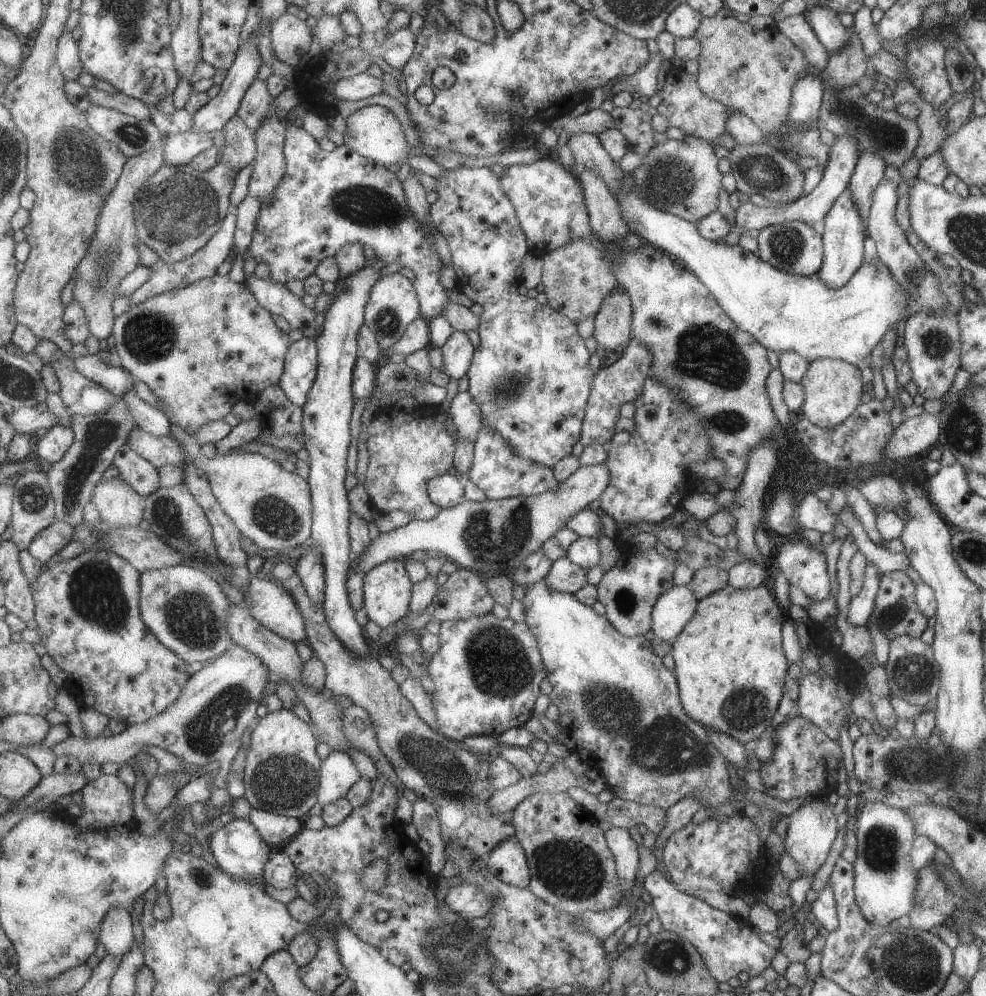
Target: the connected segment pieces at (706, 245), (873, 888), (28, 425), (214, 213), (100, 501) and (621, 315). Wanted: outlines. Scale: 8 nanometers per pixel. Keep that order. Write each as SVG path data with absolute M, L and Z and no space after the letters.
M624 174L621 190L616 194L615 200L618 202L620 213L625 220L625 227L630 228L633 225L635 234L642 238L644 244L653 246L671 258L679 258L682 265L689 268L709 289L717 304L733 321L733 324L739 330L751 334L763 348L775 352L777 356L781 351L793 351L807 362L827 357L844 360L861 369L864 367L862 358L870 354L885 331L889 327L897 326L901 314L906 317L906 296L878 258L873 264L863 262L845 286L833 290L819 282L817 273L808 277L790 275L773 268L758 256L737 245L704 239L697 232L693 223L646 203L639 198L636 190L632 174Z
M868 802L857 810L856 859L854 872L854 901L861 914L877 926L907 916L916 898L917 873L911 862L910 850L916 839L913 819L900 808L883 802Z
M46 405L14 409L7 418L16 426L18 432L33 436L43 428L48 430L60 424L59 417Z
M235 115L222 130L225 143L219 166L201 172L187 165L163 165L138 191L134 215L140 240L169 264L193 256L221 230L232 210L229 196L235 188L235 178L256 159L258 146L254 132L241 116Z
M121 476L108 481L101 481L94 492L94 503L99 507L102 520L108 524L109 530L117 527L138 527L145 519L145 498L125 482Z
M622 287L610 290L594 314L592 336L605 351L621 351L631 338L632 308L630 298Z

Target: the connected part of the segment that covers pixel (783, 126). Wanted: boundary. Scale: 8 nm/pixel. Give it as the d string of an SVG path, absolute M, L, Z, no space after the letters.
M725 4L712 17L701 17L692 37L700 46L695 58L698 64L695 76L701 92L732 111L747 115L761 131L764 142L783 153L786 135L790 139L796 136L787 125L791 87L803 73L817 75L816 69L810 67L800 51L777 28L757 30L748 23L740 23Z

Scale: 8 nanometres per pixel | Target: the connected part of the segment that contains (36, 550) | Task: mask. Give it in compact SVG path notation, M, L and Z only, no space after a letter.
M56 521L42 530L28 546L30 554L41 563L49 563L73 538L75 529L67 523Z

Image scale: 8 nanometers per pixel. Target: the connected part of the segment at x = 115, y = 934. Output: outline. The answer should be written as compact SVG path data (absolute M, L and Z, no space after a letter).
M112 907L102 922L99 941L104 944L107 952L115 956L124 956L135 944L133 932L133 916L125 907Z

